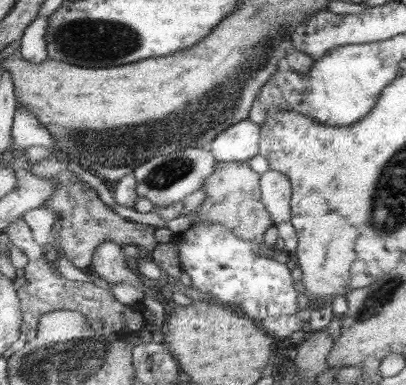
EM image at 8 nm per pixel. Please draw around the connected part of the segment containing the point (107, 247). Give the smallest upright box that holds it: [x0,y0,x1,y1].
[90,241,145,295]

